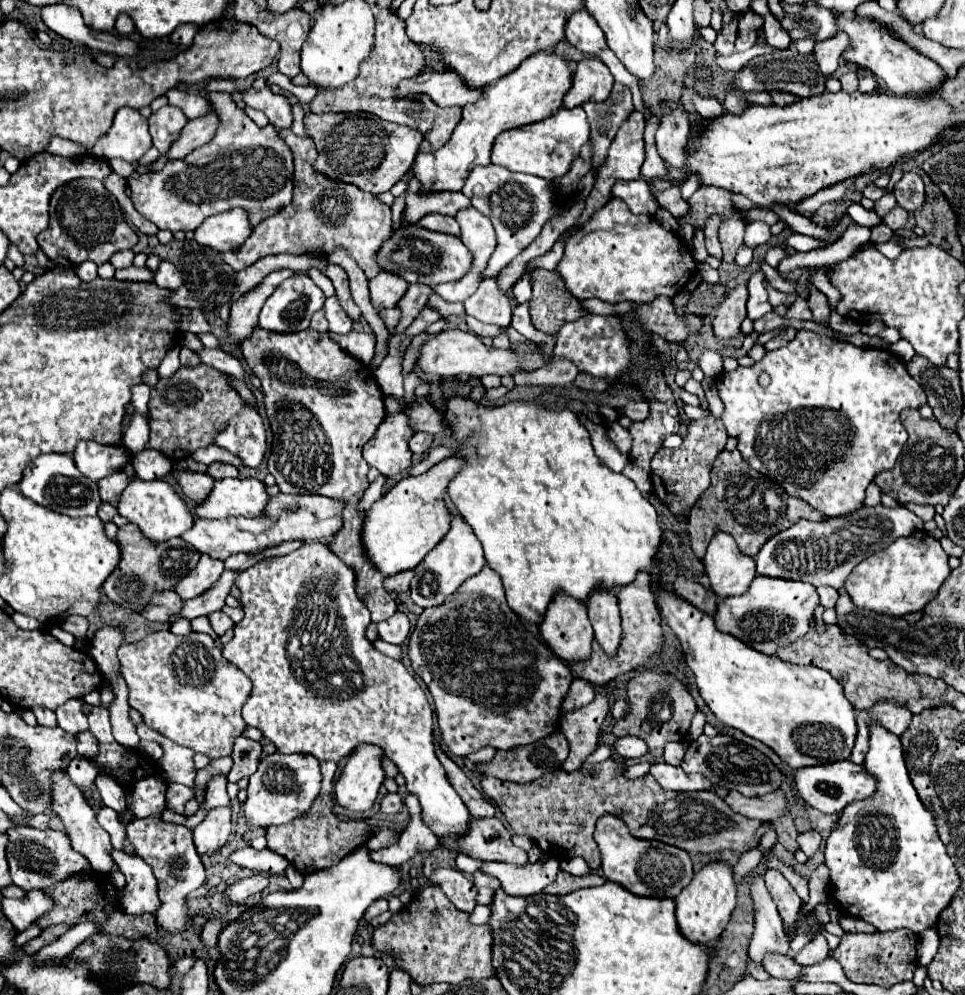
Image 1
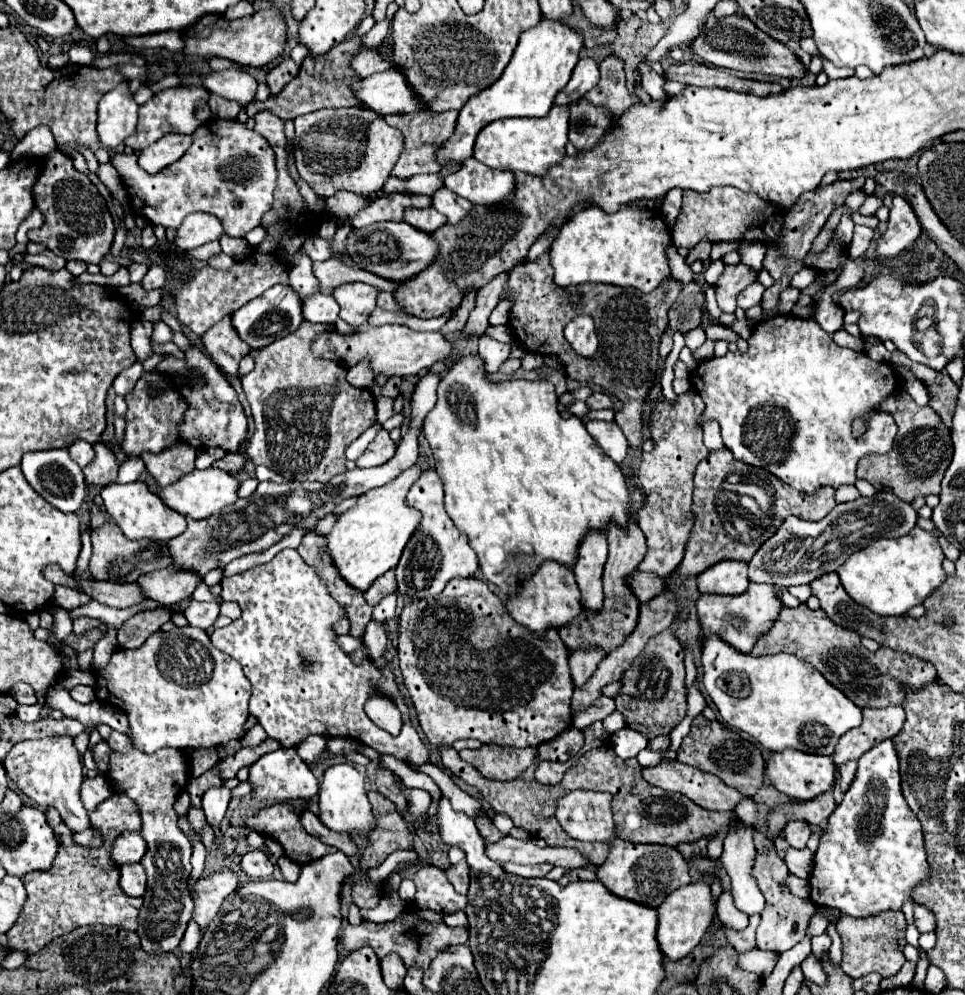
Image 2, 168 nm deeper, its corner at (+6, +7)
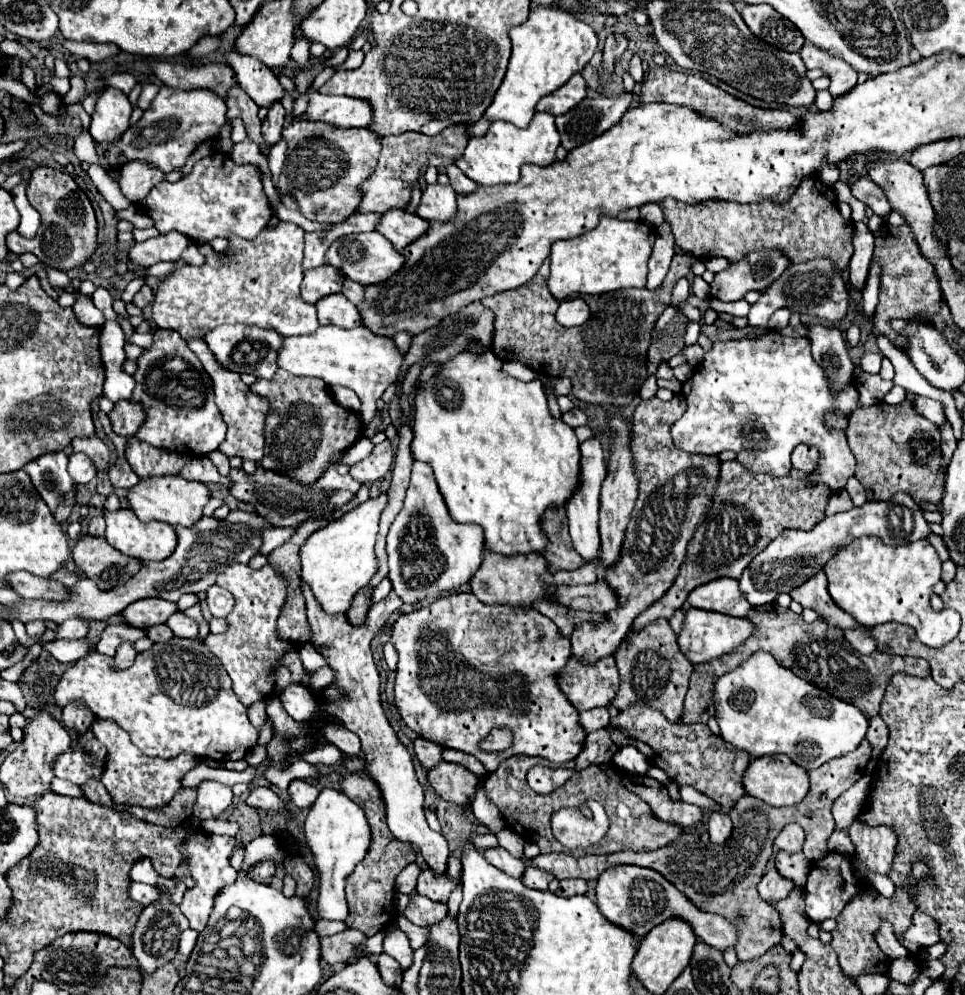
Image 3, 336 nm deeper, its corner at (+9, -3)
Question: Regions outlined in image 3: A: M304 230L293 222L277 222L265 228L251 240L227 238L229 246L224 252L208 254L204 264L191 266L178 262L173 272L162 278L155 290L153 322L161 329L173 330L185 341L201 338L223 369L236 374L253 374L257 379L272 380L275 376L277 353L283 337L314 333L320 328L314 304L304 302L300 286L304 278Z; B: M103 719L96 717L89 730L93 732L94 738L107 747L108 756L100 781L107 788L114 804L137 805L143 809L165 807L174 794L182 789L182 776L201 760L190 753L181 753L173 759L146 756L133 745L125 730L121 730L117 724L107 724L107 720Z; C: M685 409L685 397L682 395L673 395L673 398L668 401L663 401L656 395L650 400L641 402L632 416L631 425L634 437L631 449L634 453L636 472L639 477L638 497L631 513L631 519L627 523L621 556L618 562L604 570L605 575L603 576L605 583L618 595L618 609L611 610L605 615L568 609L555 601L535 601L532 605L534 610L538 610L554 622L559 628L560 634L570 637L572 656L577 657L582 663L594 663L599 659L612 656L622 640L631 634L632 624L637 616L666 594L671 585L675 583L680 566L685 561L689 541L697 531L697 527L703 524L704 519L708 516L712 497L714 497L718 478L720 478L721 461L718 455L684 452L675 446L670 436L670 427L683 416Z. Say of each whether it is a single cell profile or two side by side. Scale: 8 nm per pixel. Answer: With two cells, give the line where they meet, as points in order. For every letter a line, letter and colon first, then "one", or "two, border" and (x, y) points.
A: two, border (282, 337), (272, 329), (243, 323), (230, 323), (215, 326), (201, 338)
B: one
C: two, border (606, 615), (605, 619), (600, 622), (581, 621), (573, 629), (570, 636)

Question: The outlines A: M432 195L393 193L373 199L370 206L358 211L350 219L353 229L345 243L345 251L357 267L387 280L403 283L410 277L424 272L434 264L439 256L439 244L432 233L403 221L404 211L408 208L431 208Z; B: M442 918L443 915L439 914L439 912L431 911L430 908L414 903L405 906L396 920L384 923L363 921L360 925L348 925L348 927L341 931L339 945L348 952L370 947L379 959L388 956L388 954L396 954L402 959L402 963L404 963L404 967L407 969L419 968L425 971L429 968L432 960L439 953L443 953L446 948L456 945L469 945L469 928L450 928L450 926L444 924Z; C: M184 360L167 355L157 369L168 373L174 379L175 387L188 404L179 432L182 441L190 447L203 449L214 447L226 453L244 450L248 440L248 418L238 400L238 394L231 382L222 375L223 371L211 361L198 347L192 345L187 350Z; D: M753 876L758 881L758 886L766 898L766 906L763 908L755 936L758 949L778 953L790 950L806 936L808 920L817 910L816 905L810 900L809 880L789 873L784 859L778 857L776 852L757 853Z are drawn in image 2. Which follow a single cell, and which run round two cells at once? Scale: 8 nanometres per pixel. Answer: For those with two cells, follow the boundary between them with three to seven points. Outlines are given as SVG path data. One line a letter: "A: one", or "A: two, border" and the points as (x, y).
A: two, border (402, 221), (385, 220), (370, 223), (364, 227), (353, 228)
B: one
C: one
D: two, border (789, 873), (785, 880), (787, 888), (796, 895), (809, 899)

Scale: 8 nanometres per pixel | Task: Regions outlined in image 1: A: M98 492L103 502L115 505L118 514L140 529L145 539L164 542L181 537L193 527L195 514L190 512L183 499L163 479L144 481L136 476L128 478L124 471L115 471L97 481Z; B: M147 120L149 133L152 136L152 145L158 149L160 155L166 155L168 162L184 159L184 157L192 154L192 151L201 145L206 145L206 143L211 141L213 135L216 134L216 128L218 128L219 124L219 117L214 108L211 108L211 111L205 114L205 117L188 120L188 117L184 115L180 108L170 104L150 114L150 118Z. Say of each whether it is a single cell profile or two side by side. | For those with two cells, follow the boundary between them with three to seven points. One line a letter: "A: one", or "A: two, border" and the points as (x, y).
A: two, border (130, 478), (129, 483), (122, 491), (115, 505)
B: two, border (188, 120), (167, 148), (166, 154)

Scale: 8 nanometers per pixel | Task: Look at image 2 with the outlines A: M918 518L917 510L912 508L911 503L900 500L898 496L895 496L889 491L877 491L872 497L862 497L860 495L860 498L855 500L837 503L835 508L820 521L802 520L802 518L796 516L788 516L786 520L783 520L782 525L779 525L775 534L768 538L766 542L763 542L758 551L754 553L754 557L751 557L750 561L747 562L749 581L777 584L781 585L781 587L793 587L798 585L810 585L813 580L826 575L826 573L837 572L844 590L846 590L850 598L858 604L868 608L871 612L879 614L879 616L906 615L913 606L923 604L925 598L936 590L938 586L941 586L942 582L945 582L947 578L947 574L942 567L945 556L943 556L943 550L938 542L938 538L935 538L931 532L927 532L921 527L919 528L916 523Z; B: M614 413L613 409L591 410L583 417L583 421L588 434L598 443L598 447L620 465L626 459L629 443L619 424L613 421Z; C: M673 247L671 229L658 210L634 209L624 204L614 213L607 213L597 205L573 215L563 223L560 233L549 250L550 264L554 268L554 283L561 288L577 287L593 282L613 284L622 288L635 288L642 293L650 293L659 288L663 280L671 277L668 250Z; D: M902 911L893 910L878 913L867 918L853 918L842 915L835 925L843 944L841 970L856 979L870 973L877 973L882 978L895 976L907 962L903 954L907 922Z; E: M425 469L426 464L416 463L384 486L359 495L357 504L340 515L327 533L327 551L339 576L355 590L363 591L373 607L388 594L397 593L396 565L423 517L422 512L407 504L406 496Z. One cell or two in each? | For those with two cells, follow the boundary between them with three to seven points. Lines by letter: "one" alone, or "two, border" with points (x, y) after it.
A: two, border (916, 526), (899, 537), (875, 539), (856, 551), (837, 571)
B: two, border (612, 421), (589, 419), (585, 423)
C: one
D: one
E: two, border (394, 569), (389, 569), (382, 573), (364, 592)

